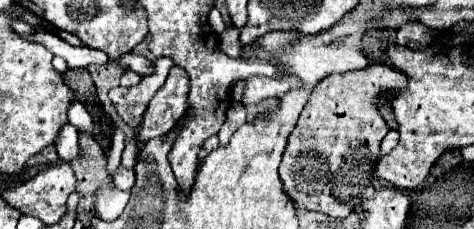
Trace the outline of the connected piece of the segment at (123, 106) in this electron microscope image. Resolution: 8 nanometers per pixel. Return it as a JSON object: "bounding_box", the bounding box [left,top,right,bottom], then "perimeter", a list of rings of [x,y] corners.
{"bounding_box":[109,57,173,129],"perimeter":[[[159,57],[155,63],[155,73],[143,77],[137,87],[129,87],[129,89],[127,87],[115,87],[109,91],[109,99],[125,123],[129,123],[135,129],[139,127],[149,99],[165,83],[171,67],[173,67],[171,57]]]}

